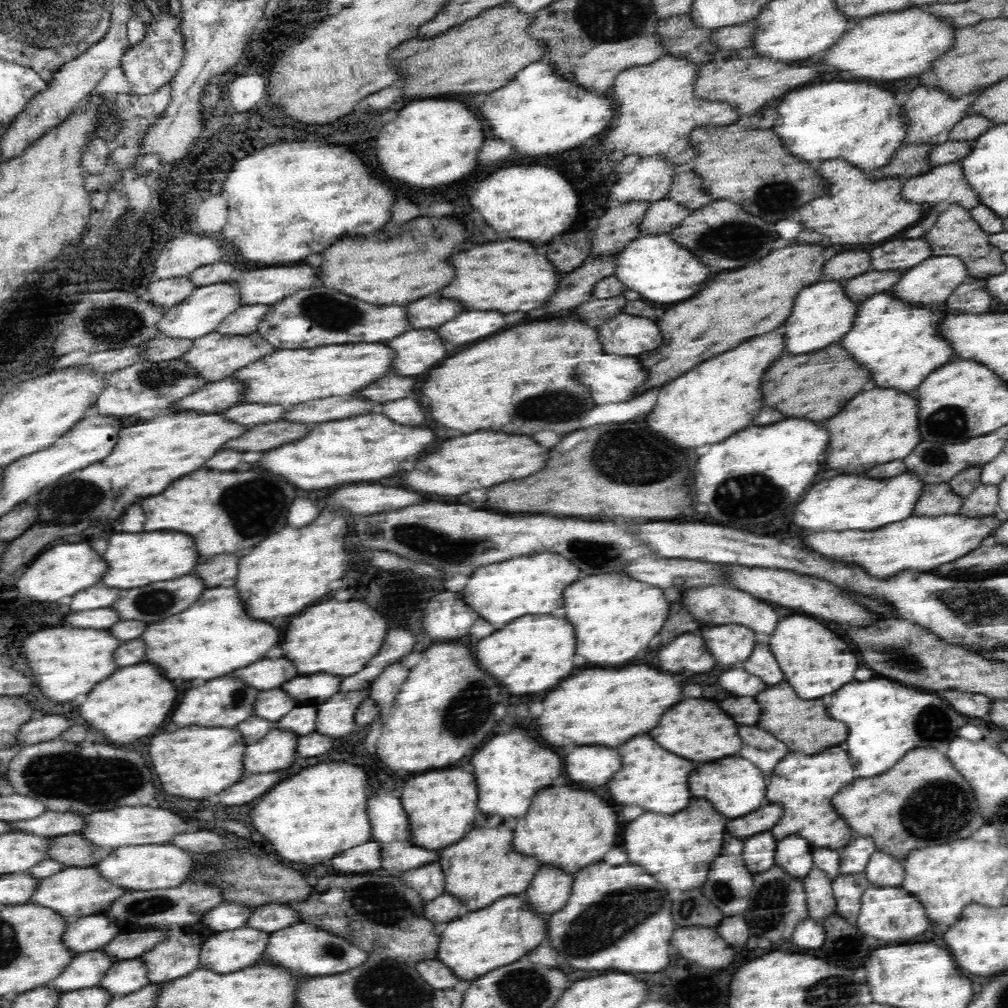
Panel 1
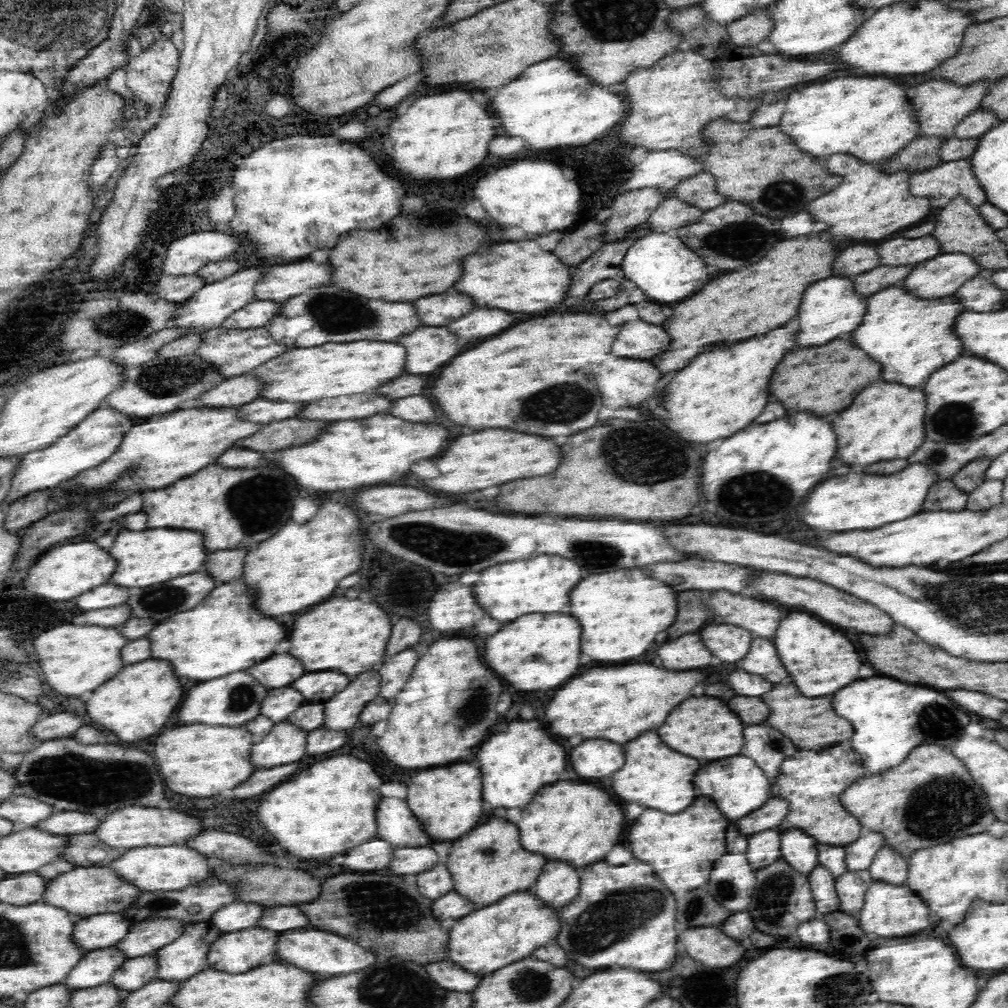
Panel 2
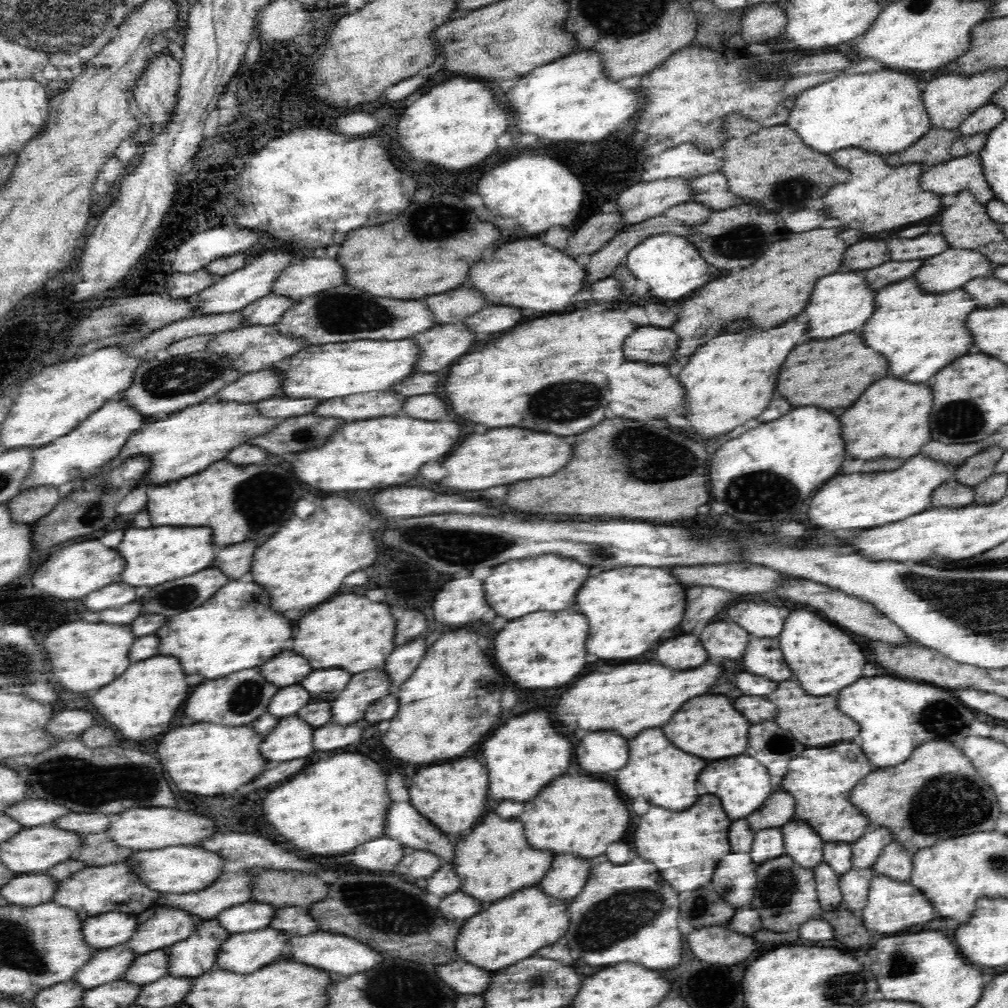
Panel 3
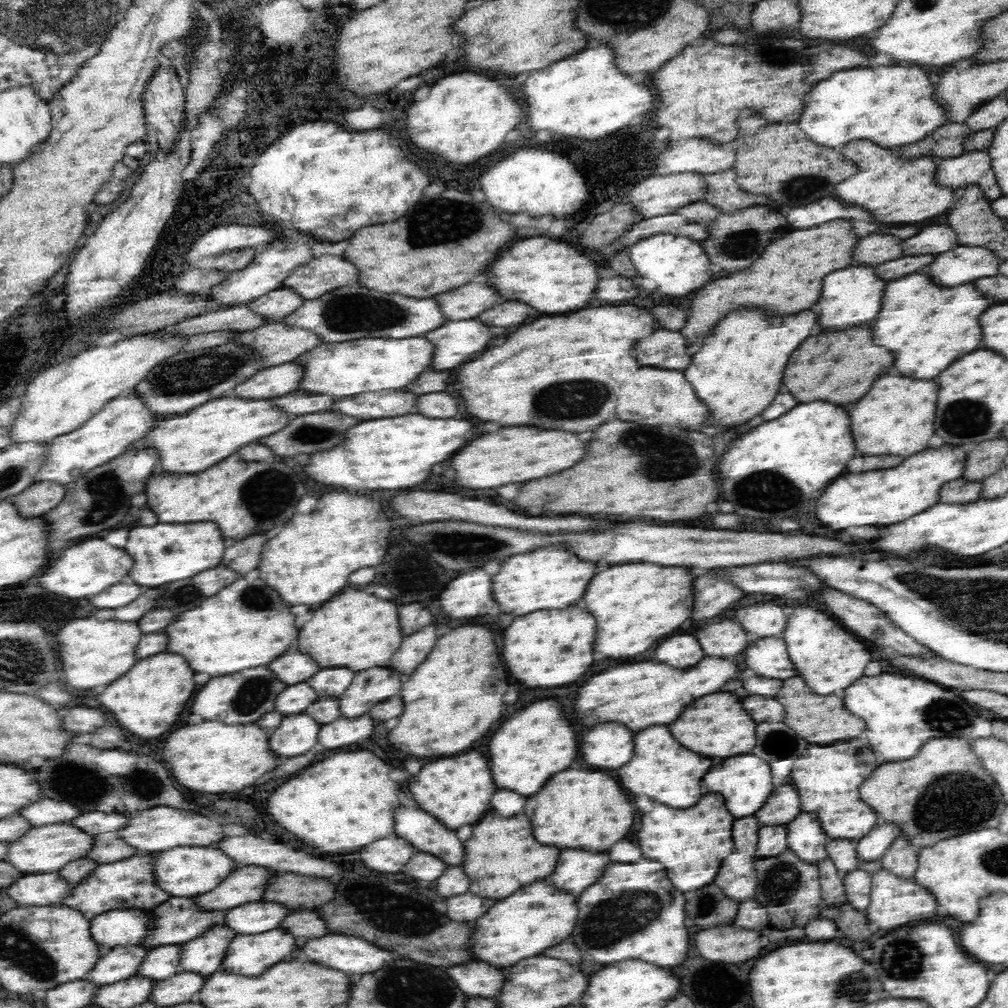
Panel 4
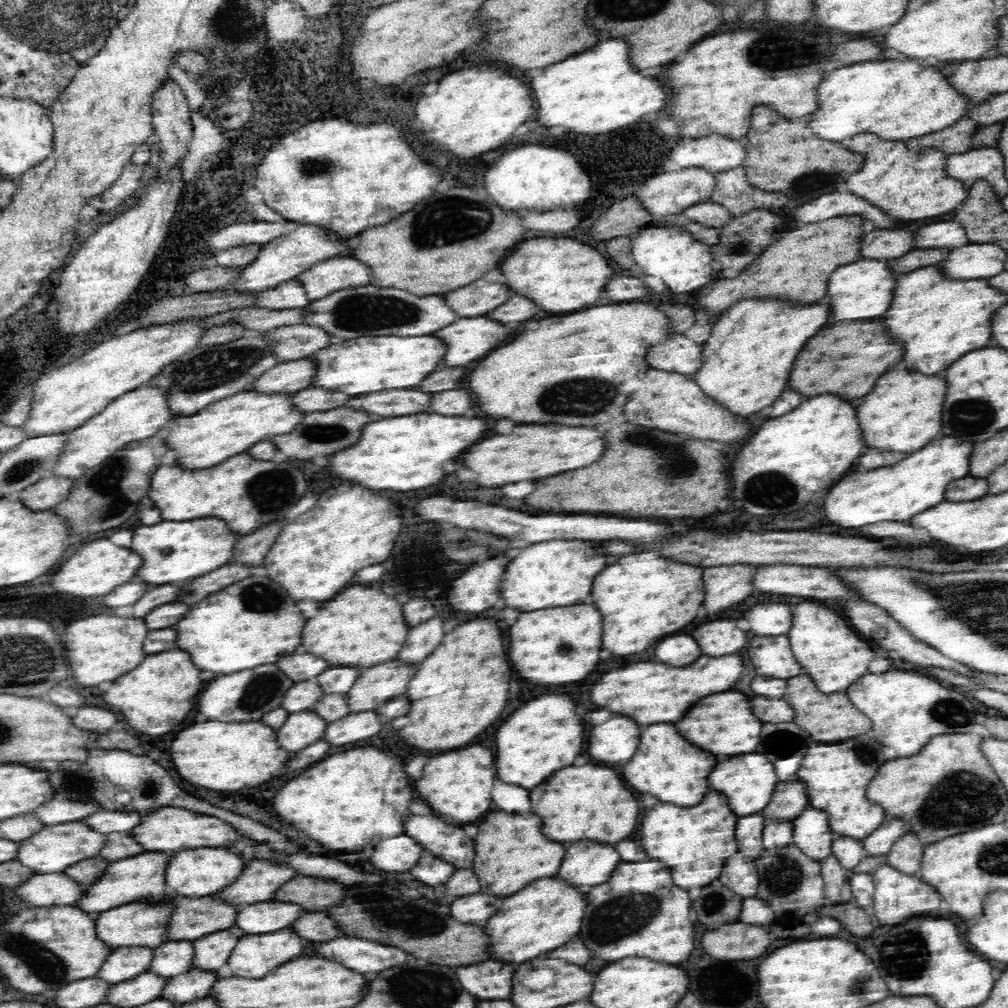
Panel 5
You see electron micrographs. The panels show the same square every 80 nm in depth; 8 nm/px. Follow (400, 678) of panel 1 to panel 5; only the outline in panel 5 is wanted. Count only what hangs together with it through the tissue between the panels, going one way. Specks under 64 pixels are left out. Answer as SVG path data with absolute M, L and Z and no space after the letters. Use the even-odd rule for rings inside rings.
M434 616L432 620L420 624L418 628L412 628L406 644L402 648L402 652L398 654L398 658L404 662L422 662L430 652L434 652L434 648L438 646L438 642L442 642L444 638L444 620L442 616Z

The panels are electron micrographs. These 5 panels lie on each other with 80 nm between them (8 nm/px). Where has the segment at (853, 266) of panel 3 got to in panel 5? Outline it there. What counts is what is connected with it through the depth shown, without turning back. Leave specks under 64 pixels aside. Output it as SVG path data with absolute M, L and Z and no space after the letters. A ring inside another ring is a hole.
M877 227L863 235L860 255L870 260L900 258L914 249L913 234L907 227L886 229Z

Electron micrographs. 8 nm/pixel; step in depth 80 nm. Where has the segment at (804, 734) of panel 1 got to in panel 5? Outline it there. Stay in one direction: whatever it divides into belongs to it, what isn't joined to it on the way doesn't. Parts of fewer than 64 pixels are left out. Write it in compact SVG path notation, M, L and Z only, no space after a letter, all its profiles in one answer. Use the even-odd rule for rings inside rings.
M806 674L788 680L784 700L790 702L796 710L794 722L802 726L808 734L812 734L812 738L818 742L840 742L870 730L870 722L866 722L866 716L858 714L858 710L854 710L850 702L846 702L846 694L818 694L818 690L810 686L810 678L806 678Z

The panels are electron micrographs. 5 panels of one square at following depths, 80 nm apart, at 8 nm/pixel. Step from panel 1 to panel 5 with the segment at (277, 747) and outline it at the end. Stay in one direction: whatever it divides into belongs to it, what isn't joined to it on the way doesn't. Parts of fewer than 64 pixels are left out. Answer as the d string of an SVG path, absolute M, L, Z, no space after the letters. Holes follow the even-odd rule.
M312 710L290 714L286 724L278 730L278 744L288 752L304 750L306 746L322 738L326 726L328 722L320 720L318 714Z

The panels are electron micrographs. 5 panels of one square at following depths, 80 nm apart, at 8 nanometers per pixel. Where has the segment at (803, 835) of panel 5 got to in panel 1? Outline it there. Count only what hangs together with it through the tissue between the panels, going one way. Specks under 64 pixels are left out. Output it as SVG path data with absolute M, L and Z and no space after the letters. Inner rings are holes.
M790 836L778 841L774 864L782 867L790 877L803 879L814 867L812 850L814 845L806 838Z

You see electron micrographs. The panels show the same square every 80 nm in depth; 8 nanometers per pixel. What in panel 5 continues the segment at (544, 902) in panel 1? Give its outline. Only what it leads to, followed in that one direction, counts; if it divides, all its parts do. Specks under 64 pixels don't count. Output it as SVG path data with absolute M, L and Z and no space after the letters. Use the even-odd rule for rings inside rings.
M574 842L574 846L566 850L556 876L586 892L590 886L606 882L606 878L610 878L610 870L614 870L618 862L620 854L614 846L586 846L586 842Z

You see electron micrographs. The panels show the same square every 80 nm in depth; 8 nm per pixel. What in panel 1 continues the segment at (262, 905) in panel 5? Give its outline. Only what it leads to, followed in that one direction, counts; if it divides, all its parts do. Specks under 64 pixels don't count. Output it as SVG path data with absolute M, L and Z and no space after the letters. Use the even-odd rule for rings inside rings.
M222 902L211 907L202 916L201 924L210 931L220 933L226 930L236 930L238 926L246 926L246 916L250 916L254 908L233 902Z

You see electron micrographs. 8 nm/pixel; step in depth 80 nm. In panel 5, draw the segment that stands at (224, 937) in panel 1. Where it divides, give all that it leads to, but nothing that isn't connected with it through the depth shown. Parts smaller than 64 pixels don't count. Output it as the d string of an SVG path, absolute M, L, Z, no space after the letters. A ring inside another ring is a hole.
M290 927L272 934L242 936L227 959L232 974L240 978L262 978L274 966L282 966L304 952L304 942Z

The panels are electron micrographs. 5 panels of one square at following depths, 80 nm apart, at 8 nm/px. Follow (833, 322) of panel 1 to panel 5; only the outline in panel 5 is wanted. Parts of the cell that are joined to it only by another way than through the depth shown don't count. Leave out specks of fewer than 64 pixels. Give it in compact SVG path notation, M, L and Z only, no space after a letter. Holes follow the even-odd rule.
M862 257L856 262L838 268L830 276L828 294L830 294L830 306L832 306L832 318L834 320L866 320L882 316L882 310L886 310L886 302L891 302L891 292L898 274L894 274L887 260L870 260Z

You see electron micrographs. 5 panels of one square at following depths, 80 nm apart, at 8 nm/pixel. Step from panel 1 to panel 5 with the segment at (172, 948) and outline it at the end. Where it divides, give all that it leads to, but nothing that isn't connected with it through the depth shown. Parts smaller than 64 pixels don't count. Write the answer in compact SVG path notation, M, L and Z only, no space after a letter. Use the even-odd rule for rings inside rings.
M230 928L212 931L191 942L191 968L203 970L203 972L216 972L227 963L235 943L244 936L242 930Z

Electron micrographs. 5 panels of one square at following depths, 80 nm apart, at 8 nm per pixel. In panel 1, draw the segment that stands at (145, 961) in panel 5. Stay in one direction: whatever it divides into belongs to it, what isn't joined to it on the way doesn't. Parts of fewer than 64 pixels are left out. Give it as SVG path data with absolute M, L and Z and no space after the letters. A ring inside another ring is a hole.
M102 949L75 954L70 961L58 976L48 982L48 986L61 993L96 986L115 963Z

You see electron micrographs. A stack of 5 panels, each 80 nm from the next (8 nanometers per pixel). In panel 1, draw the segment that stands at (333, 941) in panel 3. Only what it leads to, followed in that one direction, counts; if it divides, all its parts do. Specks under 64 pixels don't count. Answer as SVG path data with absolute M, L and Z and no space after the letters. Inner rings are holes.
M301 921L291 923L290 926L282 927L282 930L270 934L266 958L270 958L272 964L292 970L292 974L296 974L296 976L310 976L310 974L324 976L324 974L334 975L346 972L360 966L370 957L368 952L360 950L351 942L346 942L345 938L340 938L310 923Z

